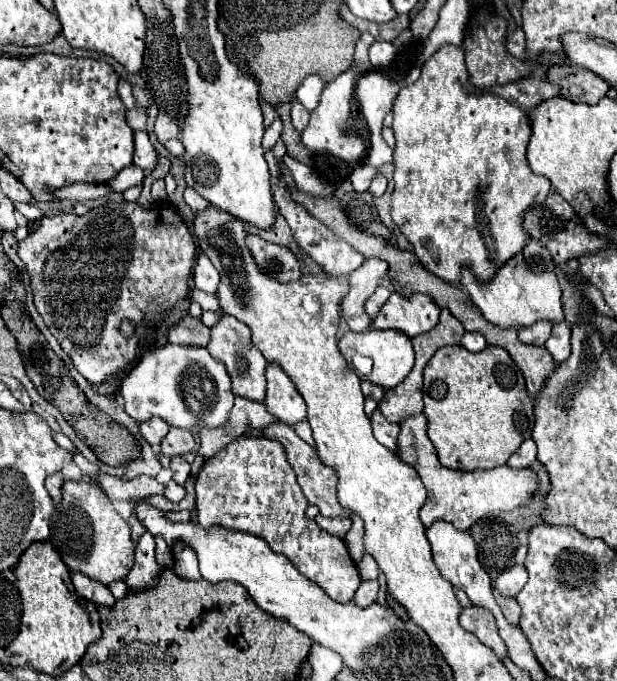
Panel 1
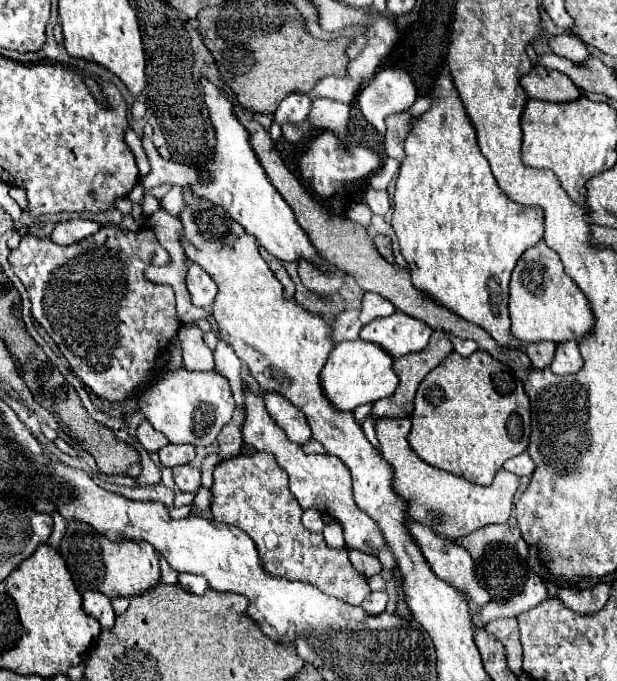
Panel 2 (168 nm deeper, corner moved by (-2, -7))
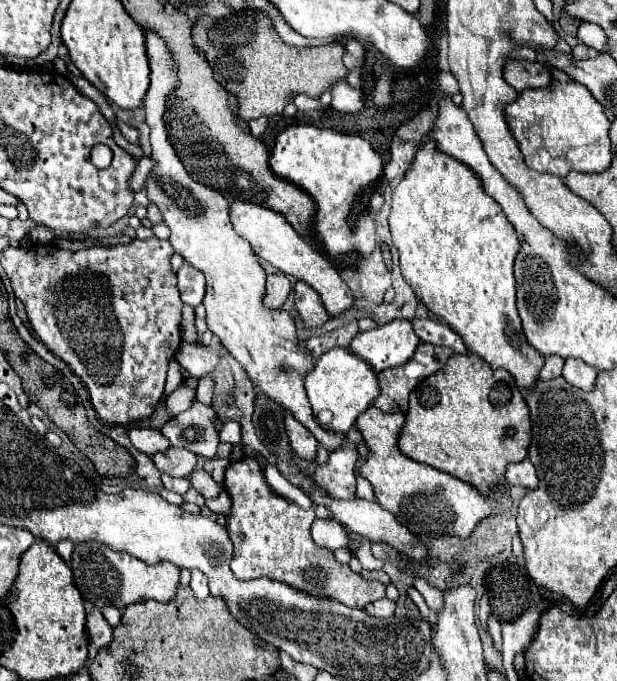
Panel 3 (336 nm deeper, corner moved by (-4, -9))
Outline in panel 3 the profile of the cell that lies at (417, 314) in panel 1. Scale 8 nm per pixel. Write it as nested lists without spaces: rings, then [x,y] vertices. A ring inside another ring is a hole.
[[[396,319],[382,327],[360,331],[352,339],[348,349],[350,353],[366,361],[376,373],[380,373],[388,367],[398,367],[408,363],[418,343],[420,339],[412,331],[410,321]]]

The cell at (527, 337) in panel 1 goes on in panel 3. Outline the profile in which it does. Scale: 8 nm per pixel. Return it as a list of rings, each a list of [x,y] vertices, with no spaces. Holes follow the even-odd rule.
[[[546,357],[546,365],[544,369],[540,371],[540,381],[550,381],[554,377],[560,377],[562,375],[562,367],[564,367],[564,359],[562,357]]]

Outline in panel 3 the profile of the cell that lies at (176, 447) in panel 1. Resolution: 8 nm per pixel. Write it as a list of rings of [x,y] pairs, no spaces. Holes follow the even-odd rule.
[[[168,447],[162,453],[156,453],[152,457],[152,461],[162,473],[168,473],[172,477],[188,477],[196,467],[194,453],[190,453],[186,449],[174,449],[174,447]]]

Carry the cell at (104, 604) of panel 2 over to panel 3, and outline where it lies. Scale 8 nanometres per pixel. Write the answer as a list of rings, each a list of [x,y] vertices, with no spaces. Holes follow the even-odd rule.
[[[94,609],[94,613],[88,615],[86,635],[88,635],[88,643],[94,645],[96,649],[104,649],[112,643],[112,627],[106,623],[100,609]]]

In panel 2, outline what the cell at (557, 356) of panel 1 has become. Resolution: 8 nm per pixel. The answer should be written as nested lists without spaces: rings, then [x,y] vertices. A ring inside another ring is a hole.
[[[576,343],[556,345],[554,361],[550,365],[550,371],[552,373],[568,375],[568,373],[576,373],[580,367],[582,367],[582,357],[580,357],[580,351],[578,351]]]

